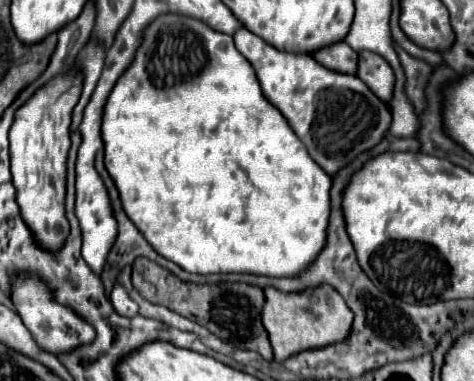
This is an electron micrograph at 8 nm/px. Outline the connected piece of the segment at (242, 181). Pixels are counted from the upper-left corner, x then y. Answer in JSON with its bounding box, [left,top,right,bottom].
[101,17,331,277]

